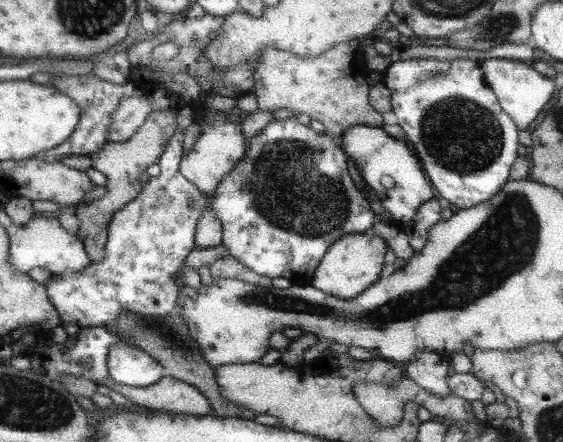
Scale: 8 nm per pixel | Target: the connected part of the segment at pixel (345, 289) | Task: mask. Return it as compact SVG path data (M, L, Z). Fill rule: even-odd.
M374 232L346 234L327 250L326 256L316 269L311 285L339 299L356 298L379 280L380 270L384 264L384 254L386 254L386 244L382 237Z

